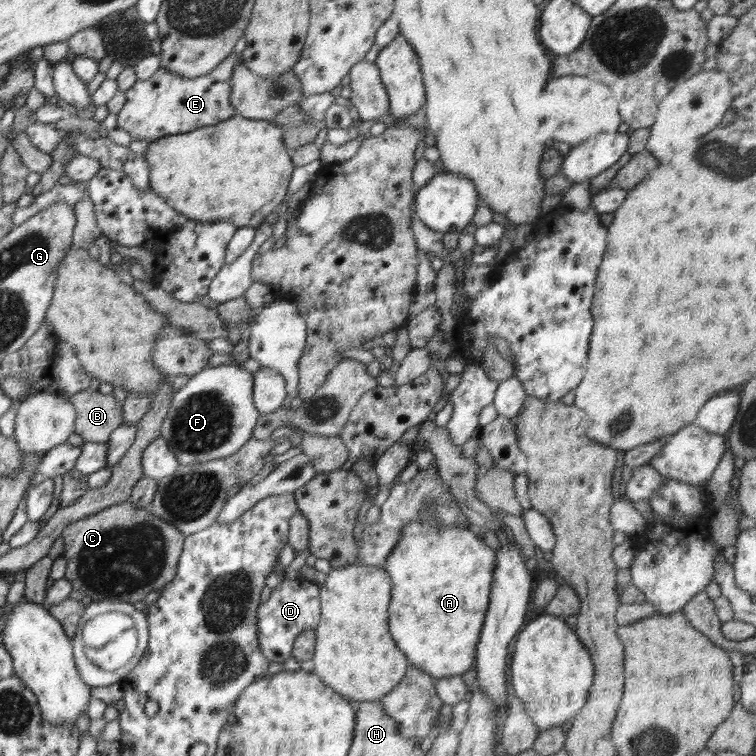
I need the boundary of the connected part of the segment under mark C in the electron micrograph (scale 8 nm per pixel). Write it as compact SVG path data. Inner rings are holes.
M129 501L108 506L96 514L69 524L60 536L64 541L62 556L67 560L64 578L76 590L82 590L84 596L90 596L92 602L107 598L130 603L143 601L149 592L161 590L176 576L177 562L186 538L177 528L155 515L150 508L134 507Z

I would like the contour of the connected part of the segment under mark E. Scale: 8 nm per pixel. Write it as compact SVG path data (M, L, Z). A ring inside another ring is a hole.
M234 50L218 63L208 74L188 78L160 67L146 80L136 81L125 90L125 103L116 114L117 127L124 128L131 140L146 140L148 143L173 134L184 134L203 126L224 122L237 114L230 102L230 79L237 64Z

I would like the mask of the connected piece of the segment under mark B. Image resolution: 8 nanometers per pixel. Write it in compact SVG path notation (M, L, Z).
M84 390L70 397L77 407L77 430L84 441L106 443L114 430L122 426L123 405L112 394Z

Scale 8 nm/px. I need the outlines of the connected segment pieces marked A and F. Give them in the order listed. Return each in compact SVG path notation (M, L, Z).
M427 500L417 520L403 528L402 538L389 554L384 570L392 581L388 609L391 637L406 654L410 666L441 679L461 676L475 664L477 642L489 607L496 553L474 534L472 528L443 526L433 518L433 504Z
M242 366L206 367L194 377L183 380L182 388L172 396L160 437L166 439L179 464L206 464L225 459L253 438L261 416L254 406L253 394L253 375Z

